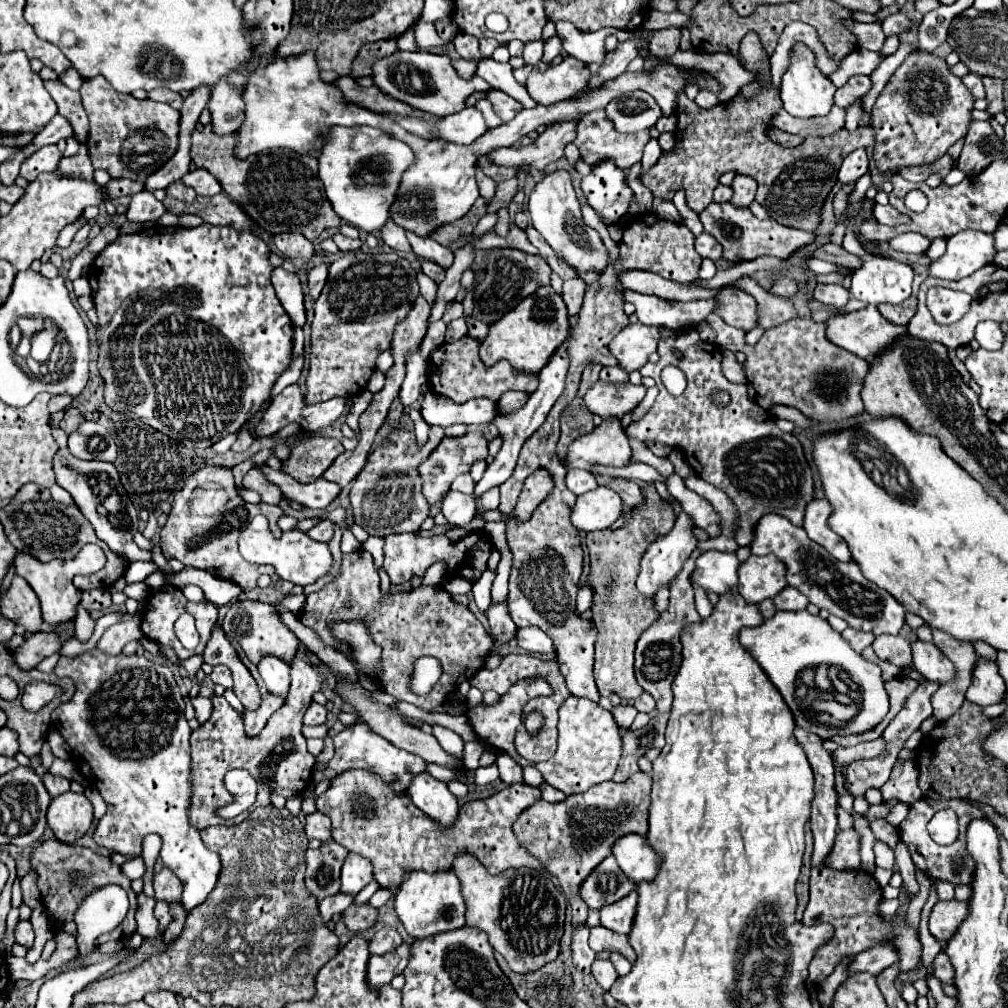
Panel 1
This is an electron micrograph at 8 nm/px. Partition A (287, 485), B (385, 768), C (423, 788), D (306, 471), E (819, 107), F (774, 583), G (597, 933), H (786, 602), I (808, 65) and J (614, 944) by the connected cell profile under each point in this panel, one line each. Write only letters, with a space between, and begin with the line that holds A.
A
B
C
D
E I
F
G J
H

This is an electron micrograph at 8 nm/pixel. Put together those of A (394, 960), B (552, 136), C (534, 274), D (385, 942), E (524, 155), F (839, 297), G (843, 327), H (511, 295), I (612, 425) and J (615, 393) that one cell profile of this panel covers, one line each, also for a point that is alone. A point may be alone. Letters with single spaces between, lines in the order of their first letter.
A
B E
C H
D
F
G
I
J

